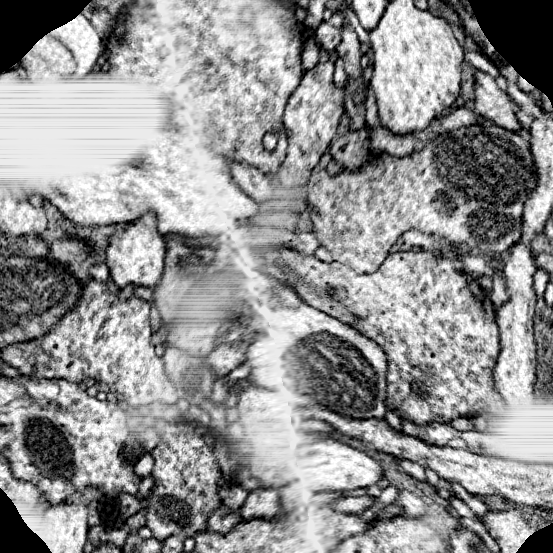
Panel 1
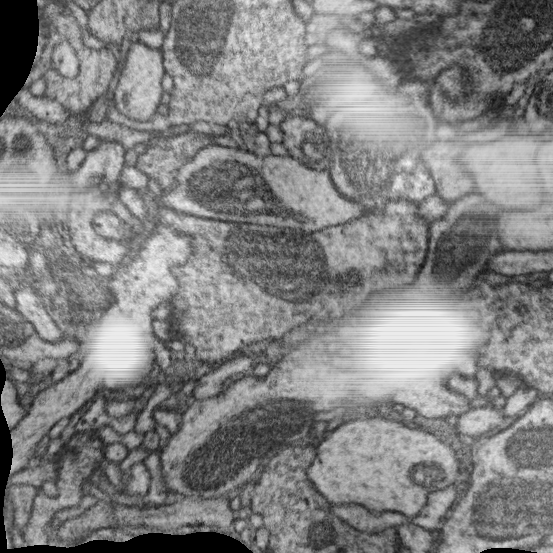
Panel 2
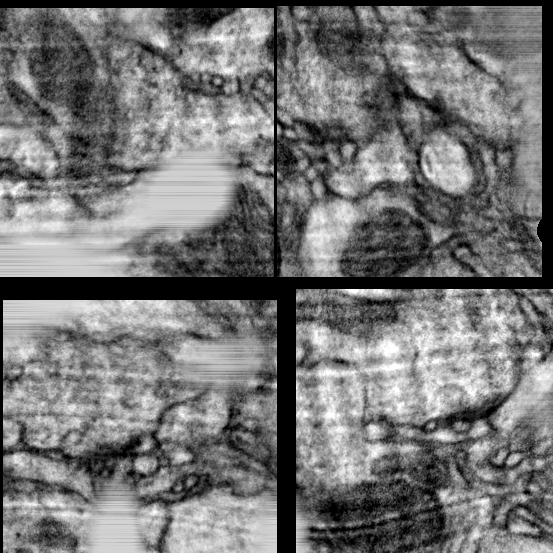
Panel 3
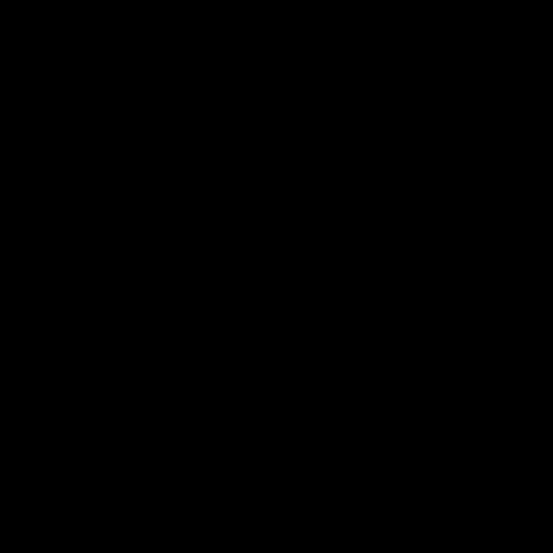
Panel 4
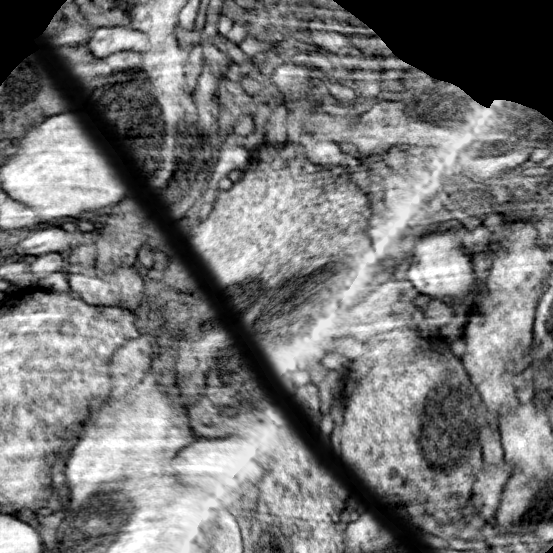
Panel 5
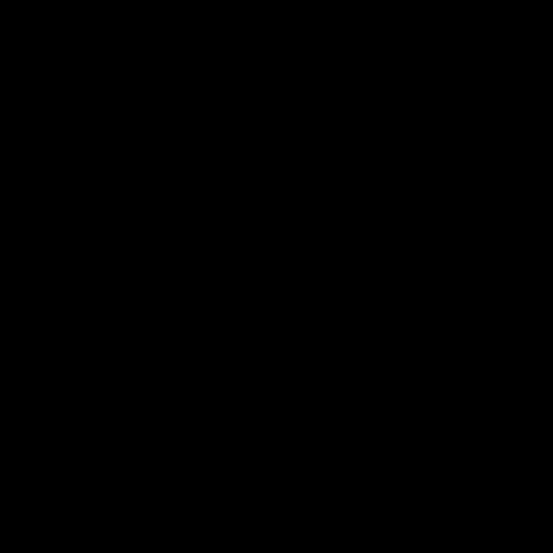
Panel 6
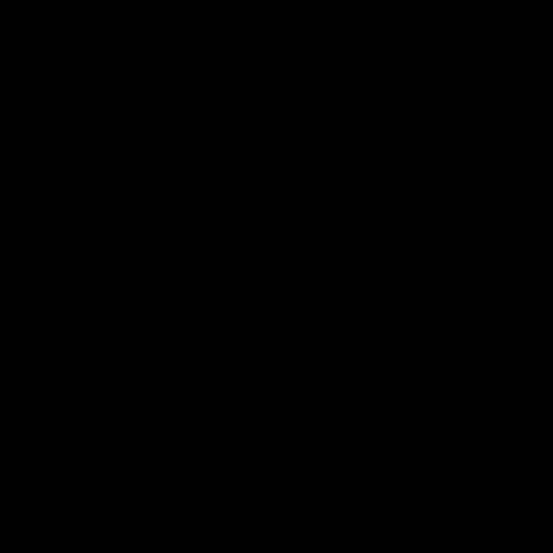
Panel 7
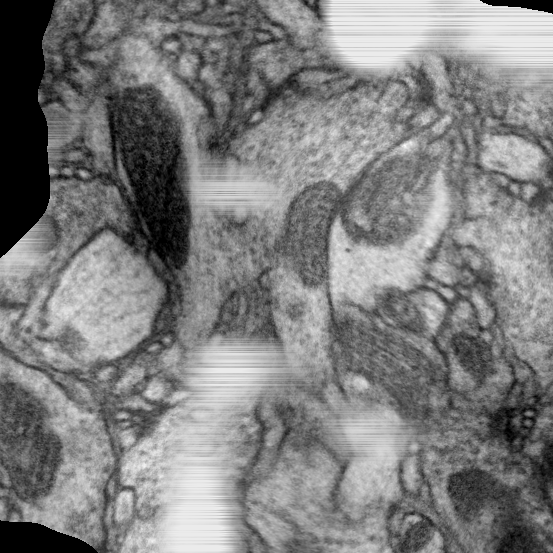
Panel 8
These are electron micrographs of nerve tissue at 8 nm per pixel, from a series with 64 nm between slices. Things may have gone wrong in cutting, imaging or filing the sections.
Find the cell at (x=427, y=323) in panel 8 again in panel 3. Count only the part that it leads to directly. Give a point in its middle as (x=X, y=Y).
(x=287, y=218)

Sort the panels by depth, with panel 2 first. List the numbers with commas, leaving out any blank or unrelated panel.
2, 8, 5, 3, 1

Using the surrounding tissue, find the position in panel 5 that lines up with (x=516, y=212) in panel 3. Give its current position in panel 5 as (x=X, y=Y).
(x=460, y=183)

